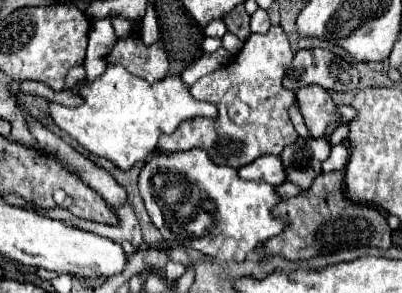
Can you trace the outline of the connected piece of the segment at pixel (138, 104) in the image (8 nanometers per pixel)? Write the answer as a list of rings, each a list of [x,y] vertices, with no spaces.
[[[119,65],[109,67],[99,79],[95,81],[87,81],[85,87],[79,91],[81,97],[85,97],[85,103],[77,109],[67,109],[59,103],[51,103],[51,117],[53,121],[71,137],[77,139],[77,143],[87,149],[93,155],[105,157],[109,161],[113,161],[119,169],[127,171],[133,163],[137,161],[147,161],[155,151],[157,151],[157,143],[163,135],[171,135],[183,121],[187,119],[195,119],[195,117],[209,117],[213,119],[217,115],[217,109],[211,103],[199,101],[191,95],[189,85],[183,83],[183,79],[179,79],[179,75],[167,75],[165,79],[155,81],[153,85],[147,85],[145,79],[131,75],[129,71],[125,71]]]

